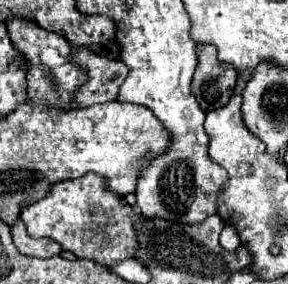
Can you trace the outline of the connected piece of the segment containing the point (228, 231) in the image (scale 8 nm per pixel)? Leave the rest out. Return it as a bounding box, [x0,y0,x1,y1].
[219,226,239,252]

